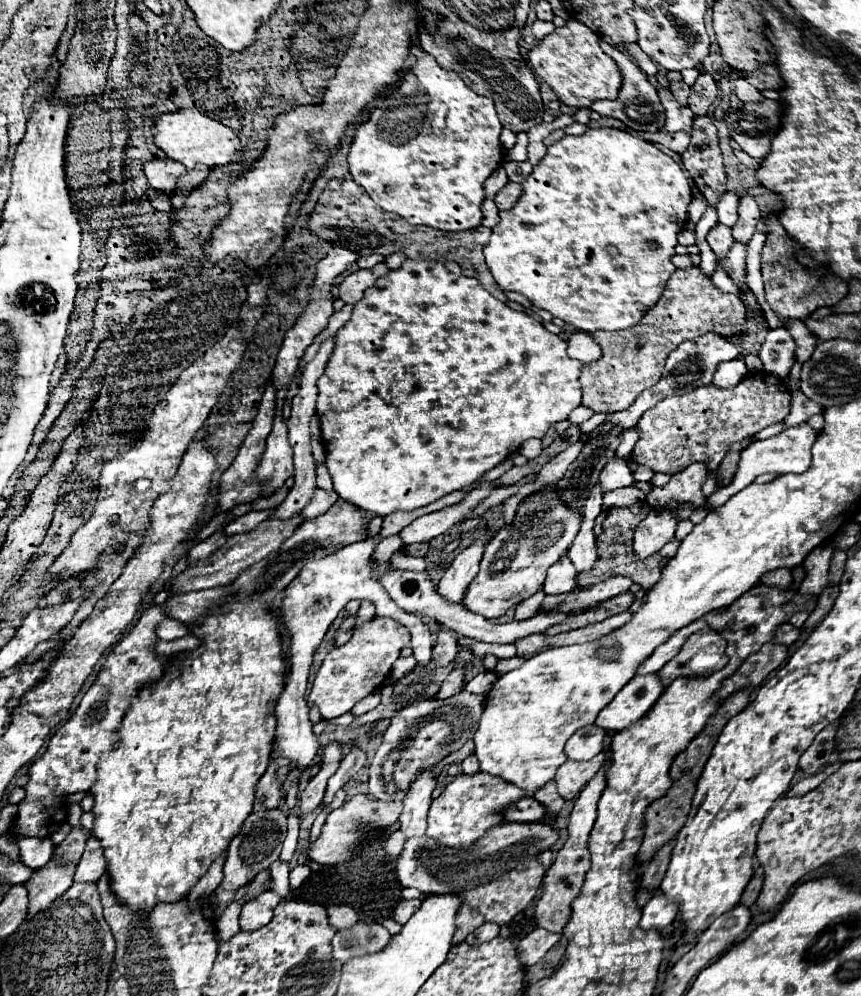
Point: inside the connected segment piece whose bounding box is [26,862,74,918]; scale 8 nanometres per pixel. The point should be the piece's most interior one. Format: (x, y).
(48, 883)

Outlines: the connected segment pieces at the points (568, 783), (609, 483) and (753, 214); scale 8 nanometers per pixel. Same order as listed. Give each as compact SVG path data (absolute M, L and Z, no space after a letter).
M600 752L596 754L592 760L586 762L564 762L564 766L560 766L560 770L556 772L556 786L558 786L558 794L564 800L572 800L580 794L580 790L594 778L594 774L600 770L600 766L604 764L606 754Z
M612 458L612 460L608 460L608 464L604 466L600 478L602 478L600 484L602 484L604 492L620 488L620 486L632 486L634 484L630 466L628 466L628 462L624 458Z
M740 194L740 206L738 206L738 222L732 228L732 236L738 242L748 242L752 234L756 232L756 224L760 222L760 210L756 200L748 194Z

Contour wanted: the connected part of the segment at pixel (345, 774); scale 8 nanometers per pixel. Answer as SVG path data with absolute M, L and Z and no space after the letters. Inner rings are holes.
M352 744L352 746L350 746L350 752L344 754L344 758L342 758L336 774L334 774L332 778L328 778L328 786L326 786L324 800L322 800L322 810L328 808L328 804L332 802L334 794L336 794L364 764L366 764L366 754L364 754L356 744Z

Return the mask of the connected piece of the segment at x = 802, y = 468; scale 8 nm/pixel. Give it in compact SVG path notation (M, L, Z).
M802 423L799 426L792 426L792 428L786 428L784 432L772 436L772 438L766 438L766 440L756 440L752 442L748 448L744 448L740 452L740 462L738 462L738 468L736 468L736 474L732 478L732 482L728 486L720 486L710 498L706 498L706 506L704 510L712 510L712 508L718 508L722 506L732 494L740 492L742 488L746 488L748 484L752 484L760 474L768 474L768 472L774 472L774 474L786 474L786 472L806 472L810 468L810 448L812 448L816 438L817 432L812 429L808 423Z

